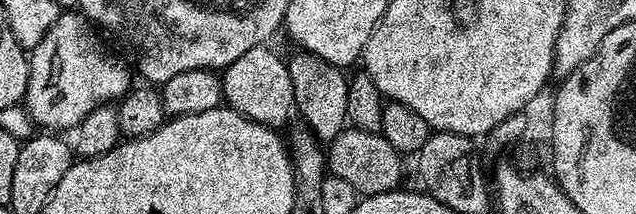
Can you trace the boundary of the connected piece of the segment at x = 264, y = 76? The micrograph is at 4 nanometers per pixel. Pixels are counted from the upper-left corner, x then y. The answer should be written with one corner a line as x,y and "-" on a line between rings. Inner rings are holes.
258,45
253,47
253,51
245,51
245,55
241,55
241,59
237,59
222,70
221,80
226,108
272,127
280,127
279,125
283,124
286,126
292,120
290,117
291,113
293,117
295,100
287,62
282,56
279,58
271,47

